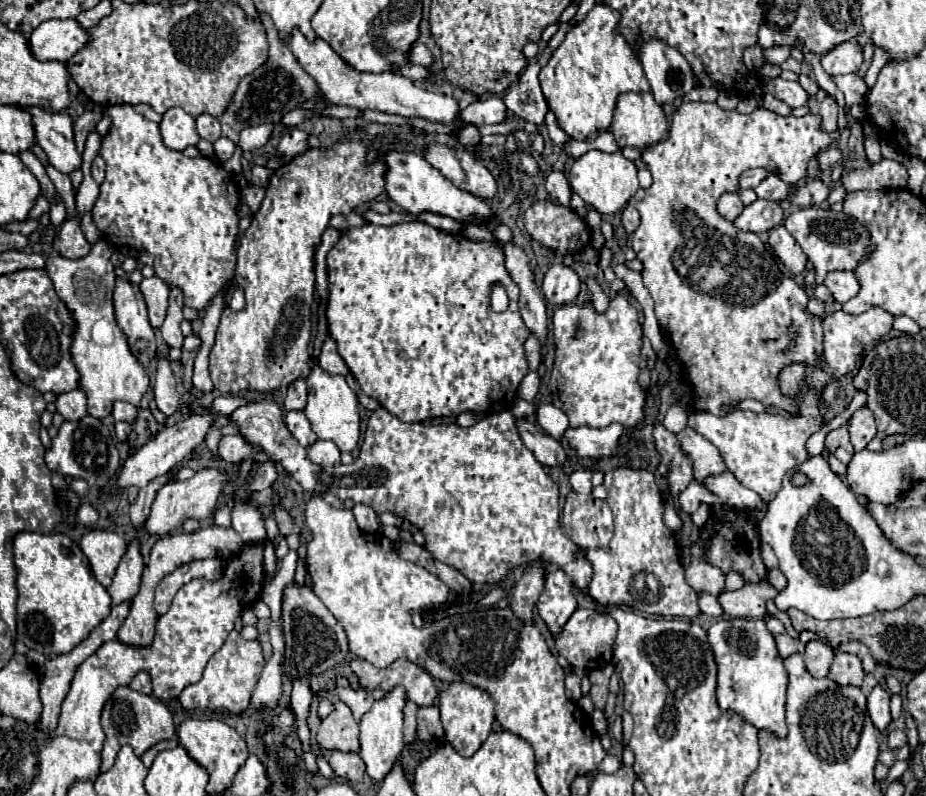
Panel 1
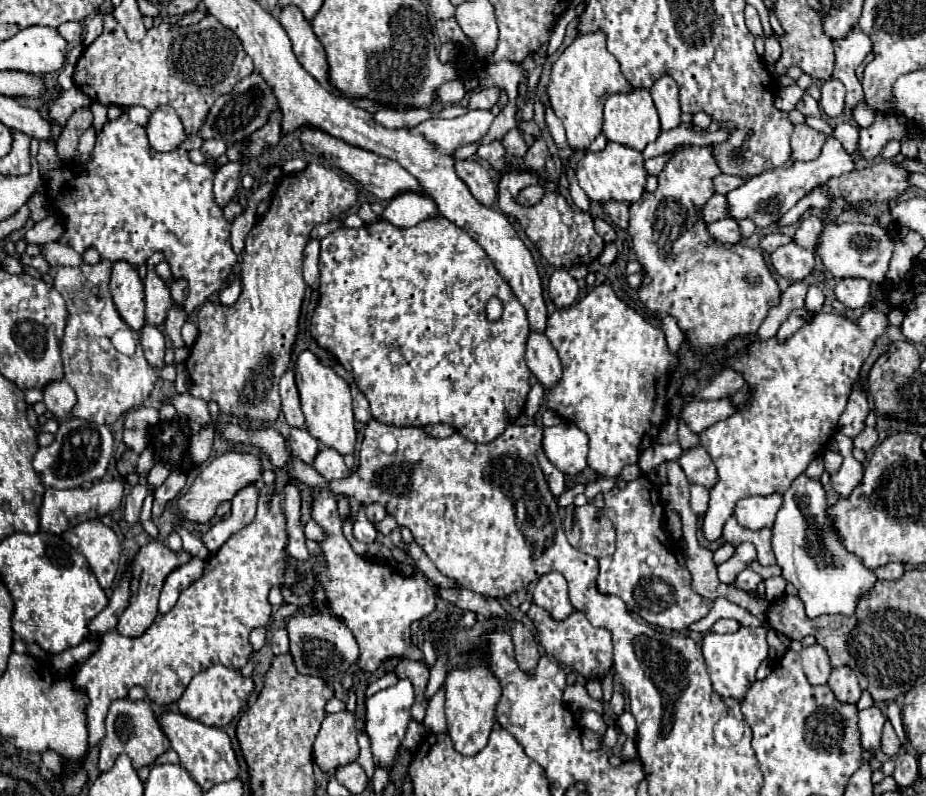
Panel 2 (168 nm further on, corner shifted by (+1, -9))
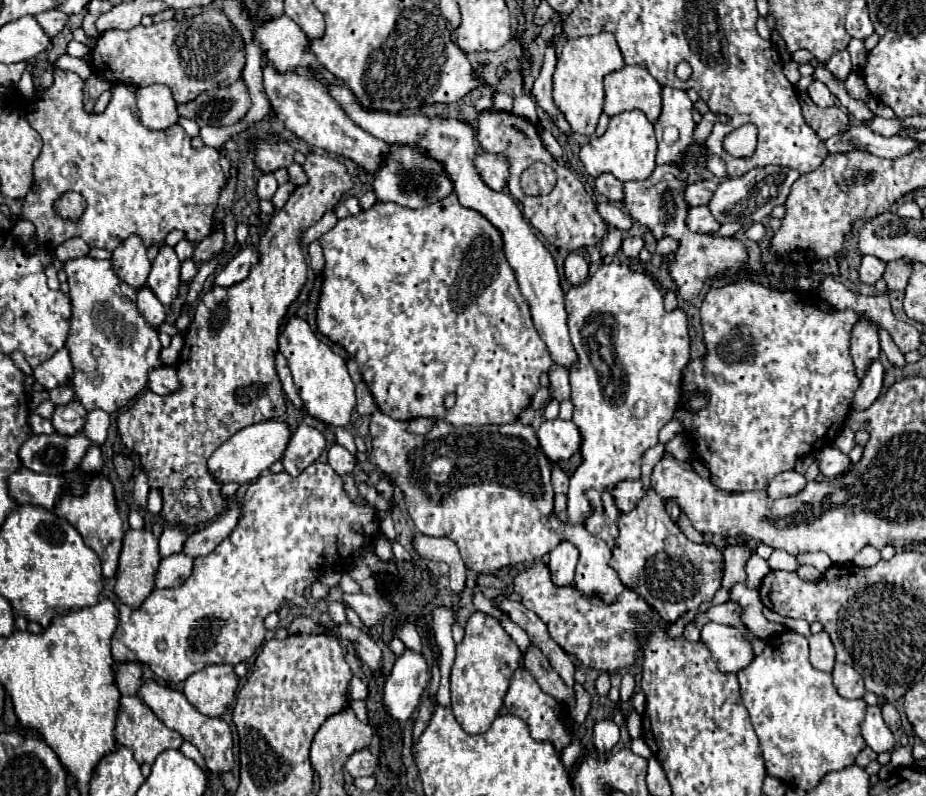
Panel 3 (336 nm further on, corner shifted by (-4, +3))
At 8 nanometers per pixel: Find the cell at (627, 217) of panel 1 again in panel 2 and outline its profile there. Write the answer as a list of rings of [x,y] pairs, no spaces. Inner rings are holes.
[[[609,201],[609,203],[603,203],[601,207],[609,213],[611,221],[613,221],[617,227],[621,227],[621,229],[627,229],[627,227],[629,227],[629,205],[627,205],[627,203]]]

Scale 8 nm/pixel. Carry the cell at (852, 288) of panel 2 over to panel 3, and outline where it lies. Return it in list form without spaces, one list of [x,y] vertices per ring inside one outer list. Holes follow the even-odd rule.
[[[866,255],[862,259],[862,265],[860,265],[860,281],[868,283],[868,285],[874,285],[878,279],[882,279],[884,269],[886,269],[886,263],[882,259]]]

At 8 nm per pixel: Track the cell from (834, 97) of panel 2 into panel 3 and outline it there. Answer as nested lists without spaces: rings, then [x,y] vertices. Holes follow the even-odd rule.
[[[838,51],[836,55],[832,55],[832,59],[828,59],[826,67],[838,77],[838,79],[846,79],[850,69],[852,69],[852,63],[850,63],[850,53],[848,51]]]

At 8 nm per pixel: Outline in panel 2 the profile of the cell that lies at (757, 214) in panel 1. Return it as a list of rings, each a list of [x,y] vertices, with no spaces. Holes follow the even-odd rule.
[[[721,219],[709,225],[709,233],[719,239],[721,243],[739,243],[741,241],[741,231],[739,223],[735,219]]]

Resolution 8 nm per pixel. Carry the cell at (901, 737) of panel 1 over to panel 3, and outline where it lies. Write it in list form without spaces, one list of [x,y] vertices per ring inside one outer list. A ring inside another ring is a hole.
[[[882,703],[882,717],[884,717],[886,725],[888,725],[892,731],[898,731],[898,729],[900,729],[900,715],[898,715],[898,711],[896,711],[894,705]]]

